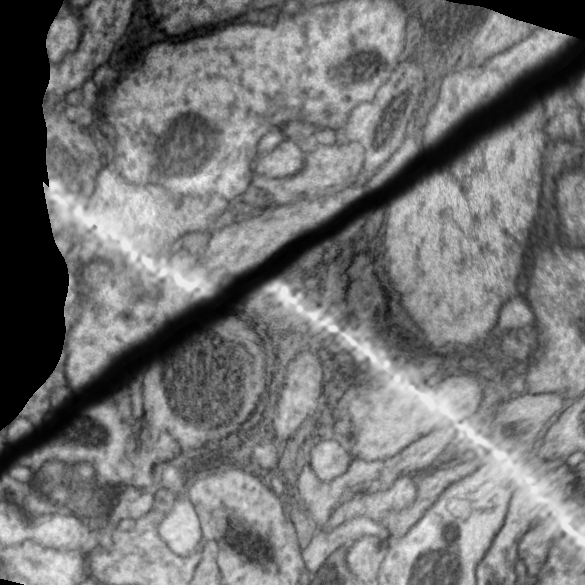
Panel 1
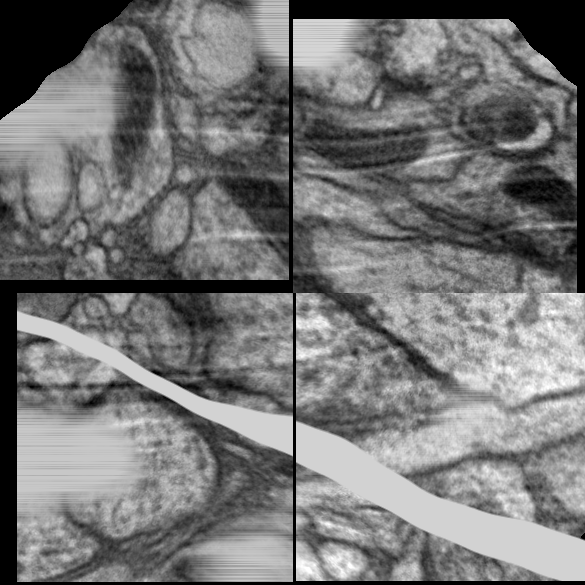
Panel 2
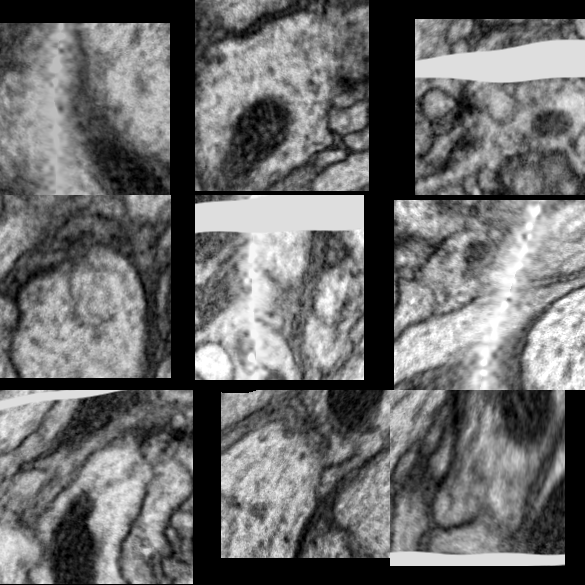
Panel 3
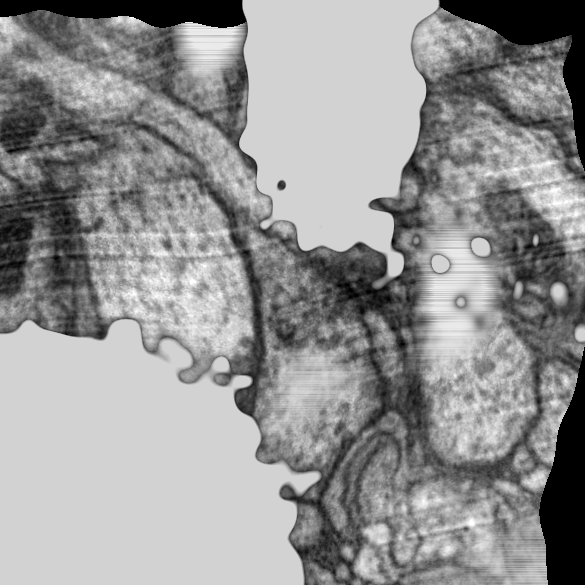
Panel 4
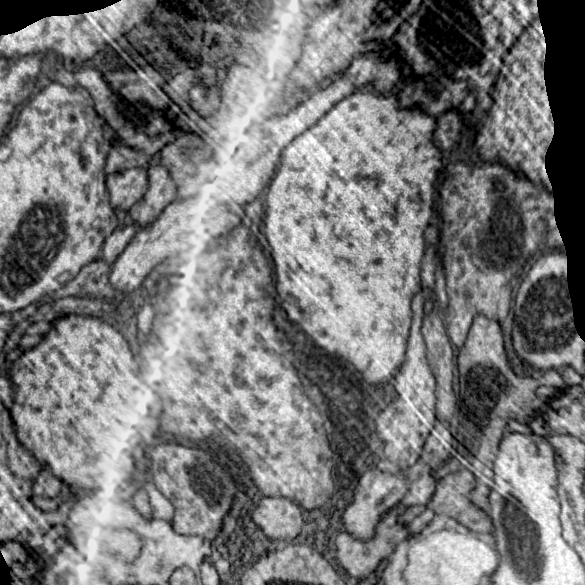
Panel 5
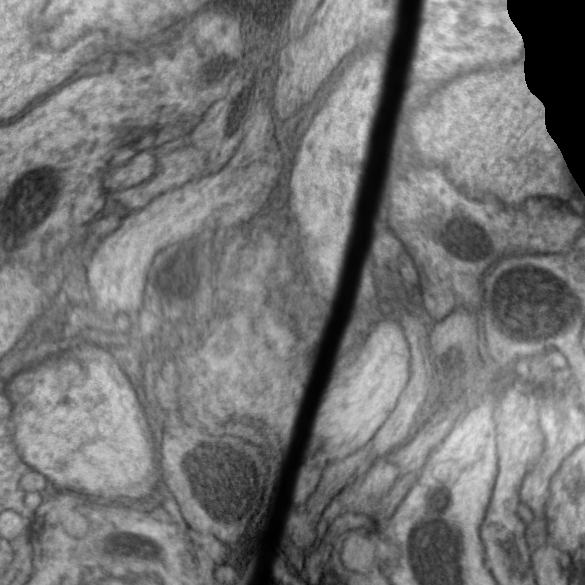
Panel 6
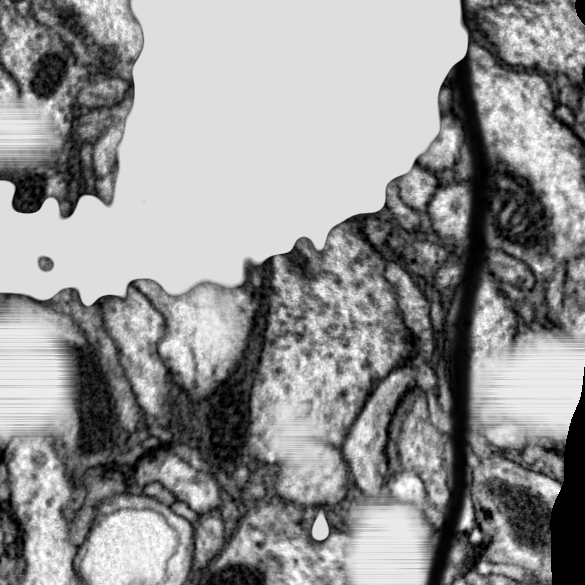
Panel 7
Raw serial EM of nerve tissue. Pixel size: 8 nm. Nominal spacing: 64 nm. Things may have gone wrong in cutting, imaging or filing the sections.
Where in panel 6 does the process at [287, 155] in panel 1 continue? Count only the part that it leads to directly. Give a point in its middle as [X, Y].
[136, 170]

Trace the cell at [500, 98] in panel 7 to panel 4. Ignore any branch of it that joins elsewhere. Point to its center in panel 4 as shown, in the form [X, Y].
[479, 160]

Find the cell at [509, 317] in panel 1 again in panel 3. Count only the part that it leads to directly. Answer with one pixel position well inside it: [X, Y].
[404, 463]

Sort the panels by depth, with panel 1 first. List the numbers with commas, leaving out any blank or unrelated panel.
1, 6, 3, 5, 2, 4, 7

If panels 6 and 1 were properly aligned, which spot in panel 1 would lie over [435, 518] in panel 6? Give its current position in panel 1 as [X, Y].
[442, 547]

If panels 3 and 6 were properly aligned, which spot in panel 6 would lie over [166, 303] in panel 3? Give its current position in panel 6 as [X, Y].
[154, 393]

